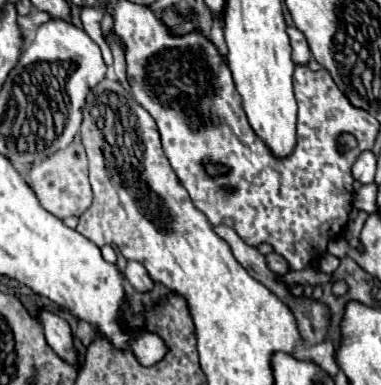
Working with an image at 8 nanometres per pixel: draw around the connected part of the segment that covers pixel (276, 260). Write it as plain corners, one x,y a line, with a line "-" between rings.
271,252
269,256
265,256
265,260
267,260
269,268
271,268
273,272
277,272
277,274
287,274
287,272
291,272
291,268
287,266
287,260
285,260
283,256
275,254
275,252

